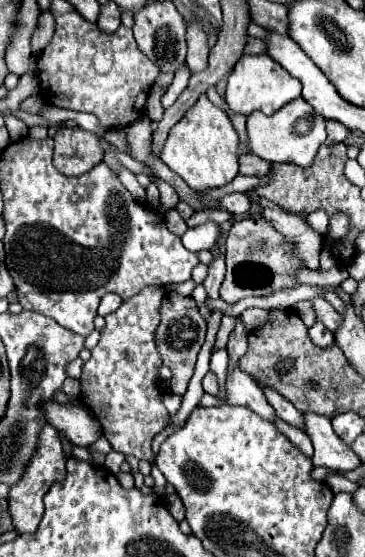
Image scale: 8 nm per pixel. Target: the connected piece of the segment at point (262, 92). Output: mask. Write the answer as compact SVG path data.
M244 54L232 74L228 76L228 86L226 86L226 102L230 106L230 110L238 112L238 114L252 114L256 110L264 112L266 116L272 116L276 110L280 110L284 104L296 100L300 96L302 88L300 88L300 80L296 80L294 76L288 76L288 72L284 72L284 68L280 68L280 64L276 64L276 60L272 60L266 54Z

